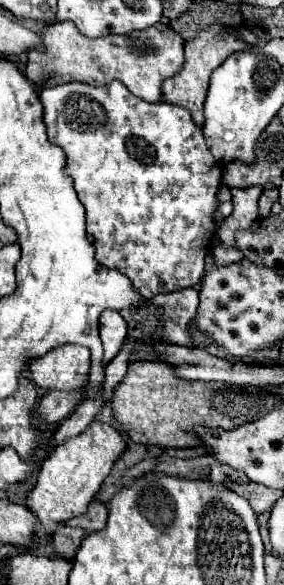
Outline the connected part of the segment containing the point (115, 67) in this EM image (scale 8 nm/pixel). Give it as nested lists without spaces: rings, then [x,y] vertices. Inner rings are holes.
[[[55,22],[43,30],[47,52],[31,52],[27,60],[27,78],[39,88],[53,88],[63,82],[85,82],[105,86],[111,80],[121,80],[131,94],[151,104],[163,102],[163,80],[175,76],[183,68],[185,40],[167,24],[153,24],[145,30],[129,34],[109,34],[105,38],[87,38],[71,22]]]

